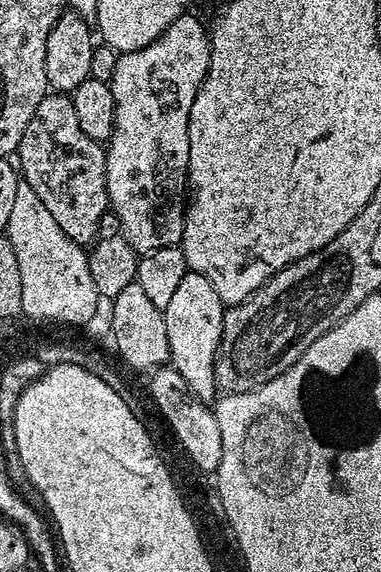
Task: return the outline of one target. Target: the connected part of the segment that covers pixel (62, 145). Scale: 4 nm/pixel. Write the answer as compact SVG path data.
M47 94L40 106L36 106L36 114L32 114L28 130L24 130L16 160L20 165L21 179L36 190L40 202L44 202L52 218L56 218L60 230L76 243L89 245L99 235L98 223L108 216L110 208L106 149L80 130L76 106L69 95Z

